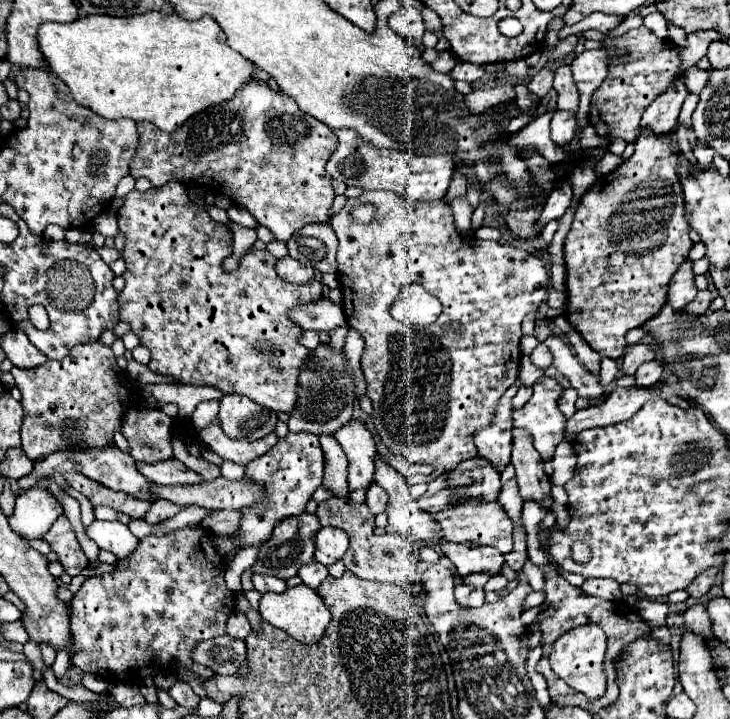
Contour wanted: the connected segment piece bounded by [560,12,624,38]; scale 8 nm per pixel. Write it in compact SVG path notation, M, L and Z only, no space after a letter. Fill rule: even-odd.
M594 12L590 16L586 16L582 22L574 24L574 26L564 26L560 30L560 38L566 38L570 34L580 34L584 30L590 30L590 28L596 28L604 34L610 34L620 22L624 20L624 16L616 16L616 14L602 14L602 12Z

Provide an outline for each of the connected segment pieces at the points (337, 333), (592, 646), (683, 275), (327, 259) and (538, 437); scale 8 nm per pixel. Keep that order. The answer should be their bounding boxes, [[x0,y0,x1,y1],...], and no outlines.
[[330,326,348,350],[550,624,606,698],[668,260,696,310],[288,224,338,272],[512,376,566,460]]

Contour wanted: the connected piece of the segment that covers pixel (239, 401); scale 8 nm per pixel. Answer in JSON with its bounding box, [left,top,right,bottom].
[216,394,278,442]

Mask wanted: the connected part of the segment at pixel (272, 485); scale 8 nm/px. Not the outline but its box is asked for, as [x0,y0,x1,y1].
[240,432,324,546]

